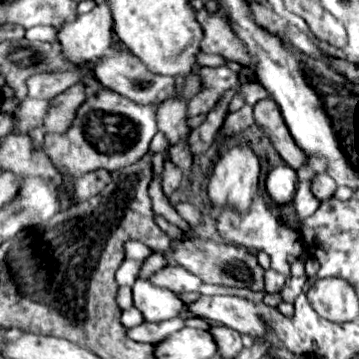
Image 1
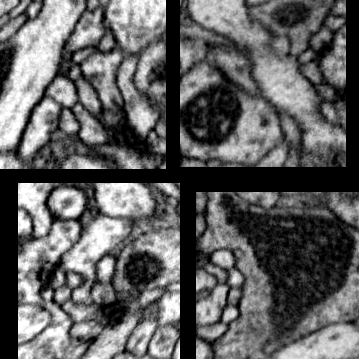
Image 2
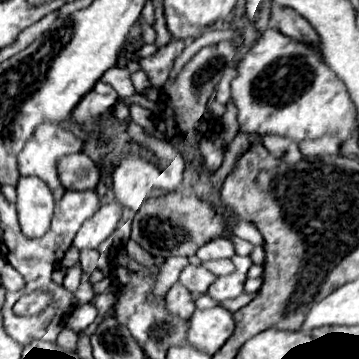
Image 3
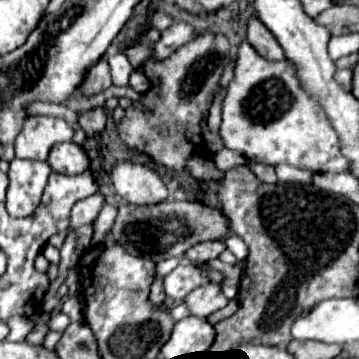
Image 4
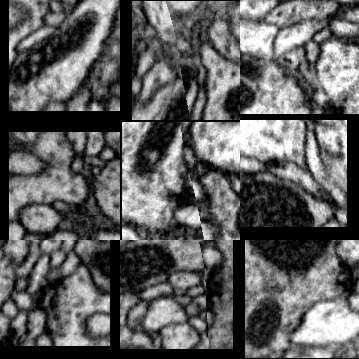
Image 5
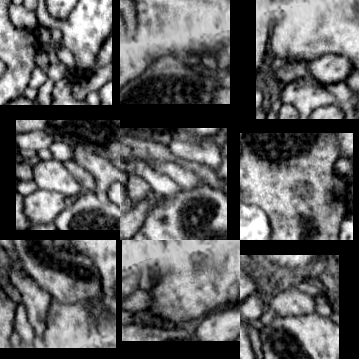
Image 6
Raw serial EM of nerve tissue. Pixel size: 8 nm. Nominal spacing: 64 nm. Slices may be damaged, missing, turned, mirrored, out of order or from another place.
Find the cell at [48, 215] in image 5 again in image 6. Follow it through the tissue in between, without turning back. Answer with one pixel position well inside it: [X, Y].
[331, 70]

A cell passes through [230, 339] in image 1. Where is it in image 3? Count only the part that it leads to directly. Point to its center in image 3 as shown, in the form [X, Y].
[180, 304]

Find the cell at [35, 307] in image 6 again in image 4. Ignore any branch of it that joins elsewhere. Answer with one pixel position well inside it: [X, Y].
[98, 80]

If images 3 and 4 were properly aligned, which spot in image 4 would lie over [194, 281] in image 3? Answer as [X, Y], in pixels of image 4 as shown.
[173, 287]

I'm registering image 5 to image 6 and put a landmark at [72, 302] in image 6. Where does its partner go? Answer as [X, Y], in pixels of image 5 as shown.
[45, 91]

